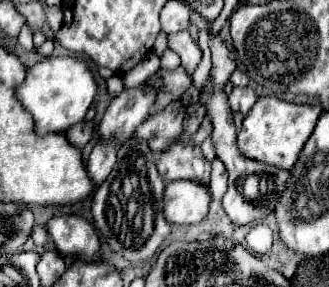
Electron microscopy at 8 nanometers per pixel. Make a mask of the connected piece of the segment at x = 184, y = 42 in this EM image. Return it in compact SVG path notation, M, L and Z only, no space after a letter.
M186 30L178 32L178 34L170 34L168 36L168 48L172 48L180 56L182 68L192 78L196 68L198 68L198 64L200 64L200 60L202 60L202 52L200 52L198 44L192 38L188 38L188 36L190 34Z

